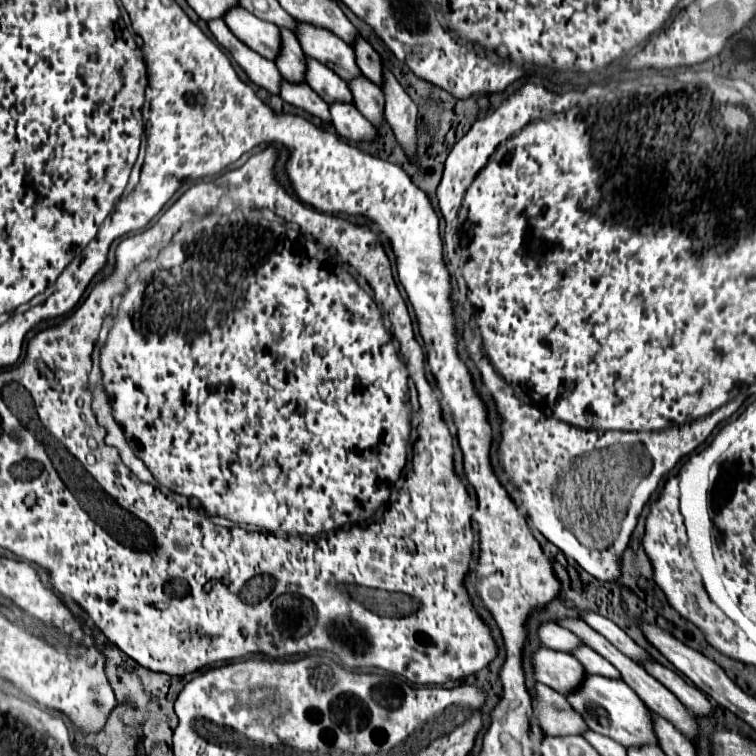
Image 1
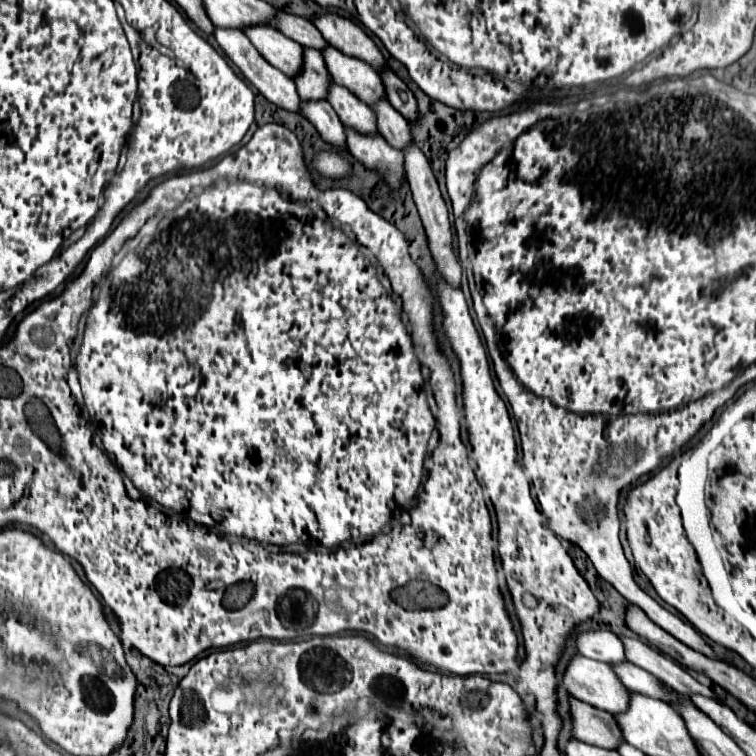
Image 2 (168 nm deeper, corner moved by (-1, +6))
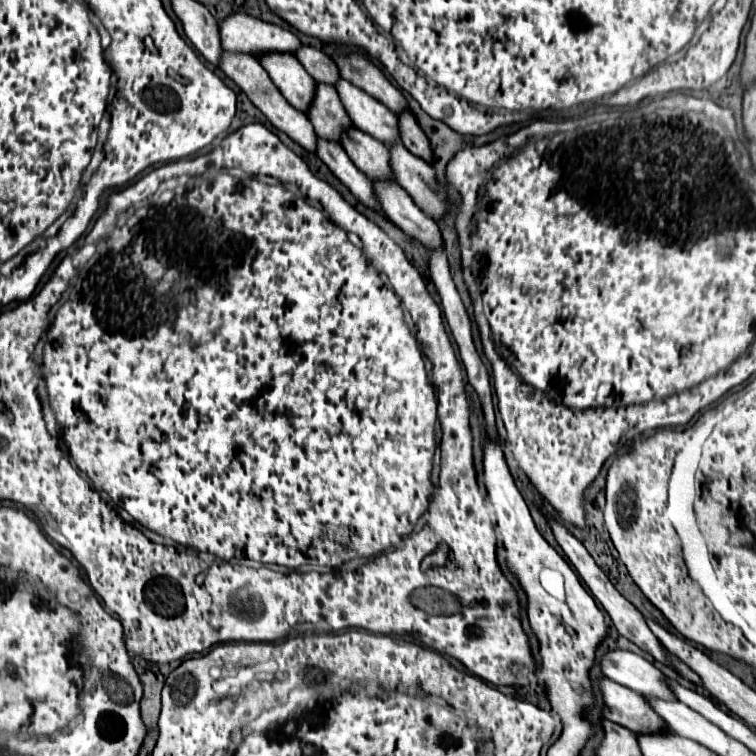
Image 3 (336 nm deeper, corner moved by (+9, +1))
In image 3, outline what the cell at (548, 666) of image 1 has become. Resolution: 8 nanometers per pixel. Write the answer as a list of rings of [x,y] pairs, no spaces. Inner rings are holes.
[[[601,680],[601,692],[605,696],[605,710],[603,716],[621,724],[635,734],[659,734],[665,732],[667,722],[649,706],[645,696],[609,680]]]

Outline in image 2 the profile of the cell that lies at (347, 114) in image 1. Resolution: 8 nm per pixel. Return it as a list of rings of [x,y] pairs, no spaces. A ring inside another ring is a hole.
[[[345,127],[345,135],[347,149],[355,159],[359,159],[365,167],[383,173],[393,189],[401,187],[405,169],[403,169],[403,153],[399,149],[391,147],[381,133],[359,133],[353,127]]]

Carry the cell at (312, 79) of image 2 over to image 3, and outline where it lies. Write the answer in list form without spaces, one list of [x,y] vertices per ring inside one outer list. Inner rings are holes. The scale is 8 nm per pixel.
[[[317,84],[317,92],[315,92],[315,100],[311,104],[309,110],[309,120],[315,126],[315,132],[319,138],[323,140],[331,140],[331,142],[341,142],[341,134],[345,130],[349,130],[351,118],[345,112],[339,94],[333,86],[325,86],[325,84]]]

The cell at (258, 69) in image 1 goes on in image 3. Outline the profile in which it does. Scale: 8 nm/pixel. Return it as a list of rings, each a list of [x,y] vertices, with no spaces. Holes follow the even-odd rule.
[[[223,52],[223,58],[221,58],[221,64],[219,68],[247,94],[247,98],[267,116],[267,120],[281,132],[285,132],[293,142],[297,142],[299,146],[303,146],[307,152],[315,152],[317,150],[317,134],[313,130],[313,124],[309,122],[309,118],[295,110],[285,98],[283,94],[277,90],[277,86],[273,84],[273,80],[269,78],[269,74],[265,72],[265,68],[253,58],[253,56],[247,56],[247,54],[229,54],[229,52]]]

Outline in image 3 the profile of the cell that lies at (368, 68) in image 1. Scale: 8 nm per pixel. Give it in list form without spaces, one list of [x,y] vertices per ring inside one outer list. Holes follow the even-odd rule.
[[[405,112],[405,114],[399,114],[399,126],[401,126],[401,138],[403,138],[403,144],[405,148],[415,154],[417,158],[425,160],[425,162],[433,162],[435,156],[433,156],[433,150],[431,150],[431,144],[429,144],[429,138],[425,136],[425,132],[419,128],[415,116],[411,112]]]

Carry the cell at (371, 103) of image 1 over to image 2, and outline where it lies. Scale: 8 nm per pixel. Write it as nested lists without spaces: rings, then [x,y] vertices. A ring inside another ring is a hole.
[[[387,99],[375,101],[371,105],[371,109],[377,119],[377,131],[383,133],[383,137],[387,137],[387,141],[391,141],[391,145],[395,145],[397,149],[403,149],[403,141],[407,141],[407,137],[411,137],[407,119],[399,111],[395,111]]]

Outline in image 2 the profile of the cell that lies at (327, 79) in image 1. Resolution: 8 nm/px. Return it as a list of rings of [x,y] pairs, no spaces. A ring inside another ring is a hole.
[[[329,81],[327,101],[339,115],[343,125],[355,125],[357,129],[375,129],[375,117],[371,117],[371,107],[365,105],[357,95],[353,95],[347,87]]]

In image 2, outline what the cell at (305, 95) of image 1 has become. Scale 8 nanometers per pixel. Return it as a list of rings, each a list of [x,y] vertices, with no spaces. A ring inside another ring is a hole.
[[[325,99],[317,101],[301,101],[301,115],[307,117],[319,131],[319,135],[337,147],[345,147],[343,141],[343,123],[339,121],[337,113],[331,109],[331,105]]]

